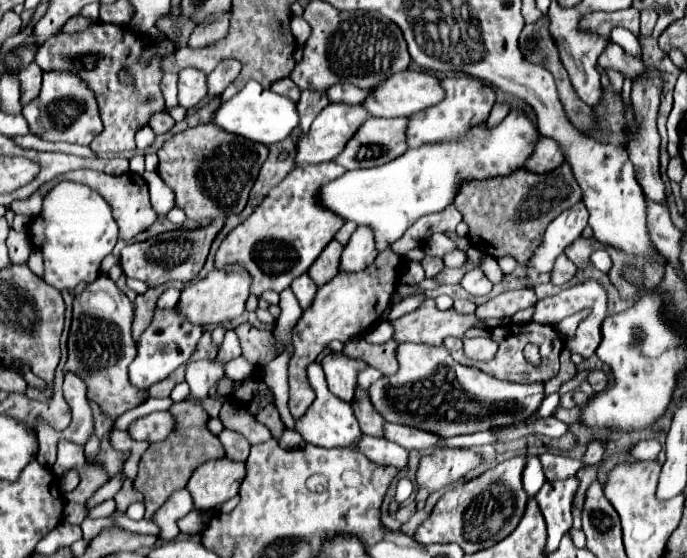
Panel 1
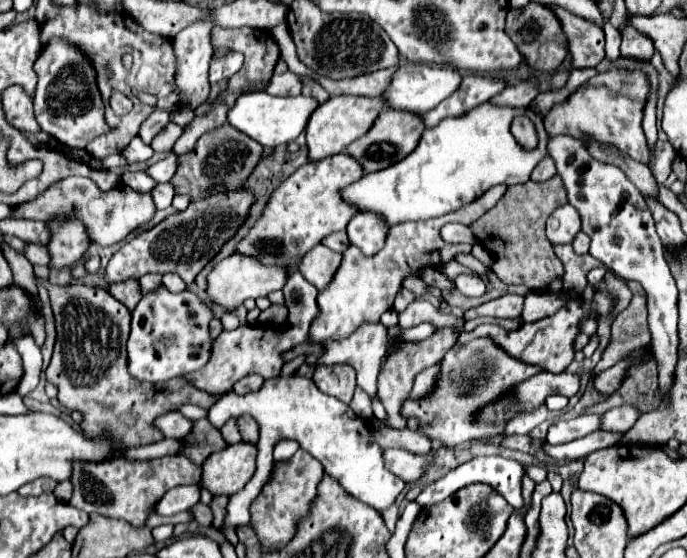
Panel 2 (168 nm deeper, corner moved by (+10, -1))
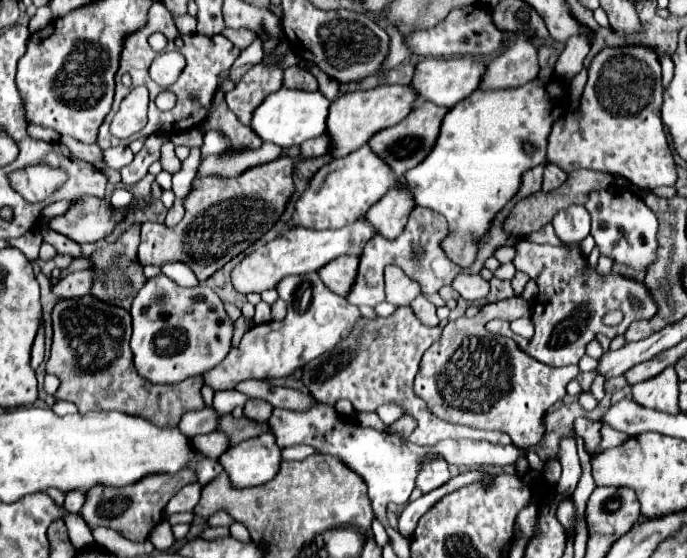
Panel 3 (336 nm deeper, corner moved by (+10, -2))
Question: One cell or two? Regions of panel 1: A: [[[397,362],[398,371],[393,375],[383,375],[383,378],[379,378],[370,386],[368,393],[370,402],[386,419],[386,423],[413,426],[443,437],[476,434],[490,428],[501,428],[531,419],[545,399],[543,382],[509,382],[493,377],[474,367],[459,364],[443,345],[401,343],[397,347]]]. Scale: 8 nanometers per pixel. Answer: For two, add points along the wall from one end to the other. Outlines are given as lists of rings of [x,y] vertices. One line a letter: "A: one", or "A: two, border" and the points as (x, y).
A: one

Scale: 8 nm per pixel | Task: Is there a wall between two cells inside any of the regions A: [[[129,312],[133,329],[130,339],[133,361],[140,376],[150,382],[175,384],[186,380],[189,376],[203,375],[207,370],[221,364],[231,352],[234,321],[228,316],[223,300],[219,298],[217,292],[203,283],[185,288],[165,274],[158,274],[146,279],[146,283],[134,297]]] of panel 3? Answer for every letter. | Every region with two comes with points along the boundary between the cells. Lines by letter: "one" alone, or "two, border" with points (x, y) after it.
A: one

